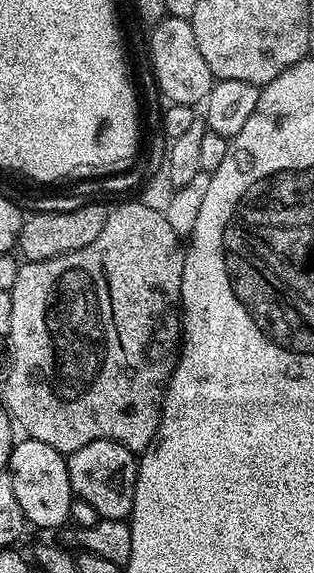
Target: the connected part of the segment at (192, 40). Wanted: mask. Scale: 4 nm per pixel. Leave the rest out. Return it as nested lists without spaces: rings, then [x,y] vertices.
[[[189,19],[161,20],[150,28],[151,31],[151,67],[155,70],[155,83],[168,104],[189,105],[195,107],[206,100],[211,91],[213,76],[201,49],[197,49],[197,37],[193,37],[193,25]]]

